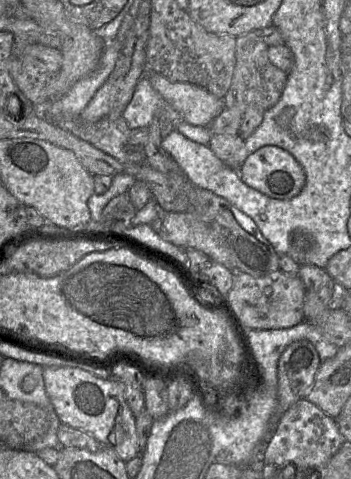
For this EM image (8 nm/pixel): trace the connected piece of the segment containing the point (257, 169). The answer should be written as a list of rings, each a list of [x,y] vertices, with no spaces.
[[[267,145],[250,154],[239,169],[242,181],[251,188],[274,199],[288,200],[297,196],[305,186],[306,175],[302,165],[283,148]]]

